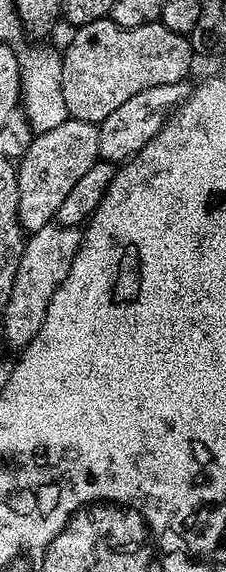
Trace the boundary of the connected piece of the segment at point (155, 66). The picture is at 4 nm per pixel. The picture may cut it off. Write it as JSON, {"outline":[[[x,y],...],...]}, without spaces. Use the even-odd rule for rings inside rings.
{"outline":[[[107,17],[97,19],[88,25],[77,28],[73,32],[66,51],[62,56],[62,88],[64,89],[64,105],[69,118],[102,124],[104,117],[124,105],[128,97],[136,97],[143,89],[152,89],[152,85],[172,85],[181,83],[187,78],[190,66],[196,62],[193,47],[187,36],[168,29],[161,21],[140,25],[139,27],[121,27]]]}

